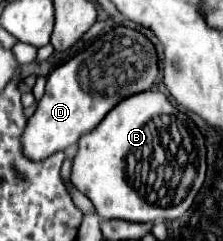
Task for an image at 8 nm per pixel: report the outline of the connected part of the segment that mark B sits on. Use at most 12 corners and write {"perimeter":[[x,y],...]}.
{"perimeter":[[159,90],[79,140],[71,182],[105,220],[171,222],[205,138]]}

